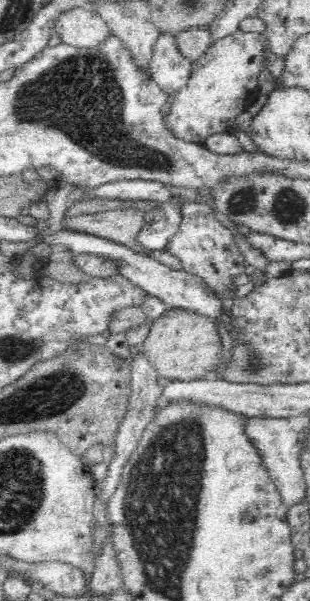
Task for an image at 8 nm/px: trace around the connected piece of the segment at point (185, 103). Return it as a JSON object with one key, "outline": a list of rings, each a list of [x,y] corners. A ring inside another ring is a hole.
{"outline":[[[243,30],[235,31],[233,35],[214,43],[211,45],[209,49],[204,53],[204,56],[201,59],[198,59],[196,62],[193,63],[191,66],[191,75],[188,80],[188,83],[185,85],[183,89],[180,89],[177,92],[176,100],[172,103],[171,111],[165,116],[166,126],[178,136],[178,138],[182,138],[186,141],[191,141],[194,143],[202,143],[207,137],[214,135],[215,133],[222,133],[227,132],[228,129],[232,128],[234,124],[236,124],[236,117],[240,115],[240,113],[244,113],[248,111],[248,109],[258,101],[260,95],[262,95],[258,91],[258,77],[260,77],[260,73],[264,71],[264,61],[266,61],[266,53],[271,51],[270,43],[267,37],[267,34],[264,33],[245,33]]]}

